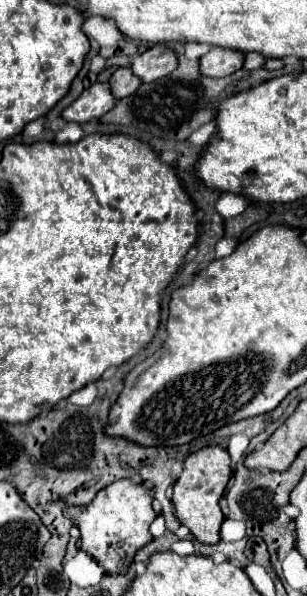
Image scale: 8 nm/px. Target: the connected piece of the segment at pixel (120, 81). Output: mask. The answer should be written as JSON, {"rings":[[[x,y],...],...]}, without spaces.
{"rings":[[[129,67],[115,69],[115,73],[109,79],[109,87],[111,87],[111,93],[115,95],[115,99],[123,99],[123,97],[135,93],[139,85],[141,85],[141,79]]]}

